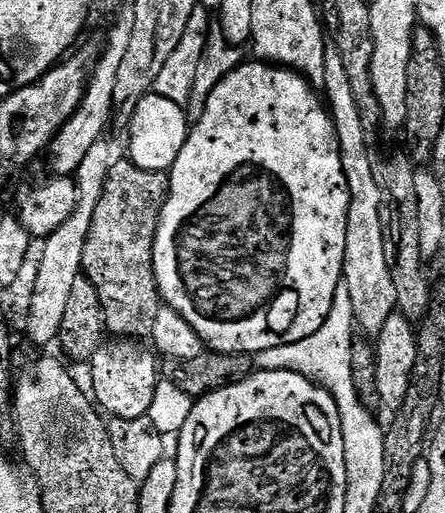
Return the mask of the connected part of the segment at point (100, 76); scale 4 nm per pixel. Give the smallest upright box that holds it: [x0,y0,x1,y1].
[51,16,133,177]

